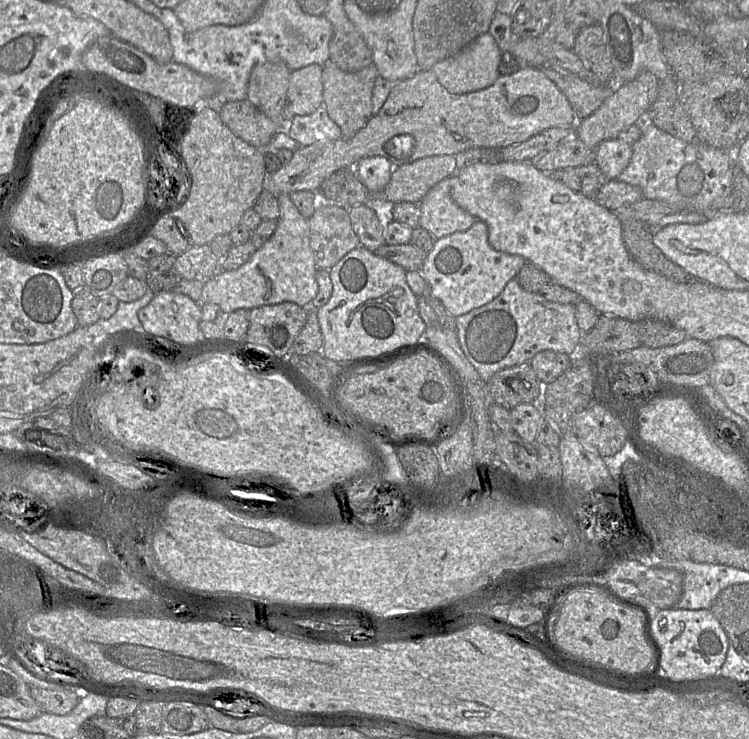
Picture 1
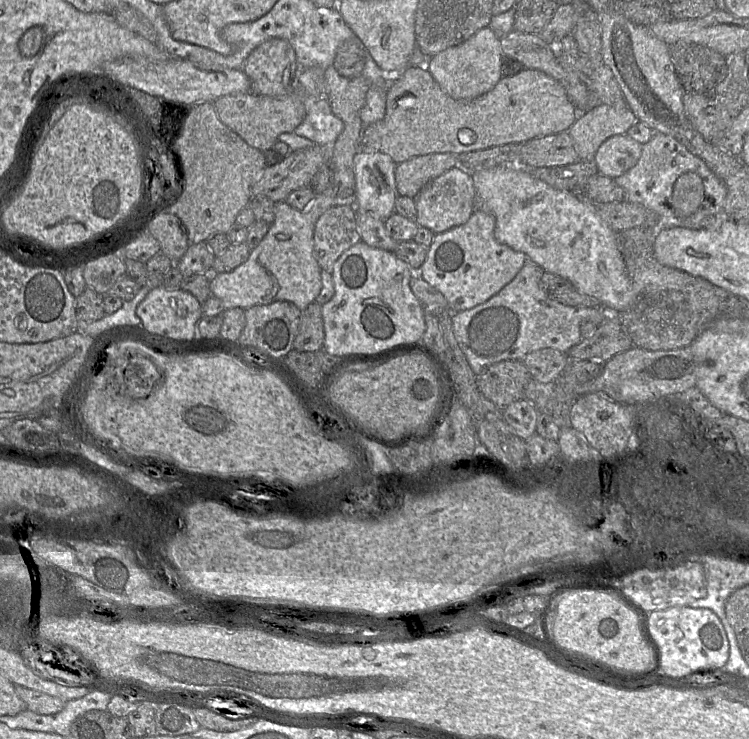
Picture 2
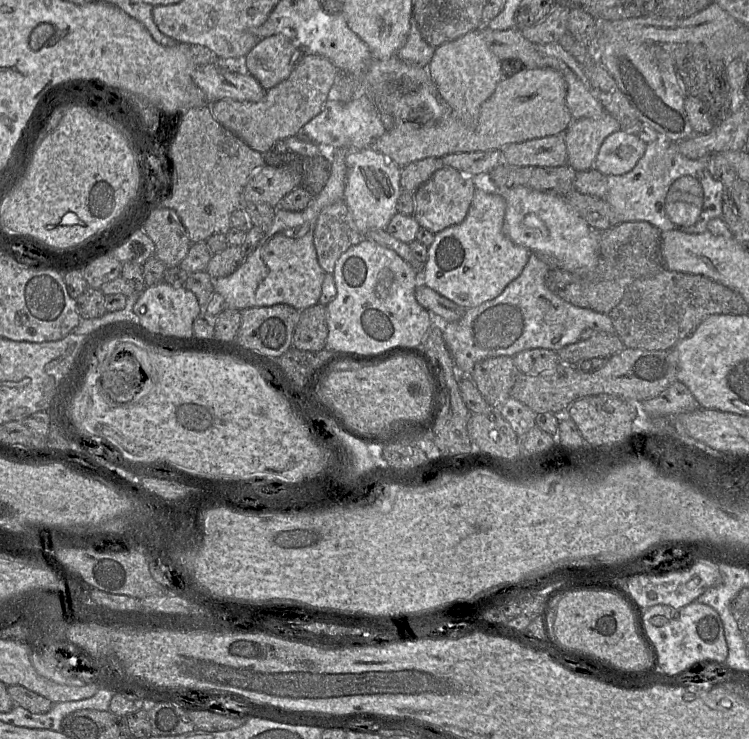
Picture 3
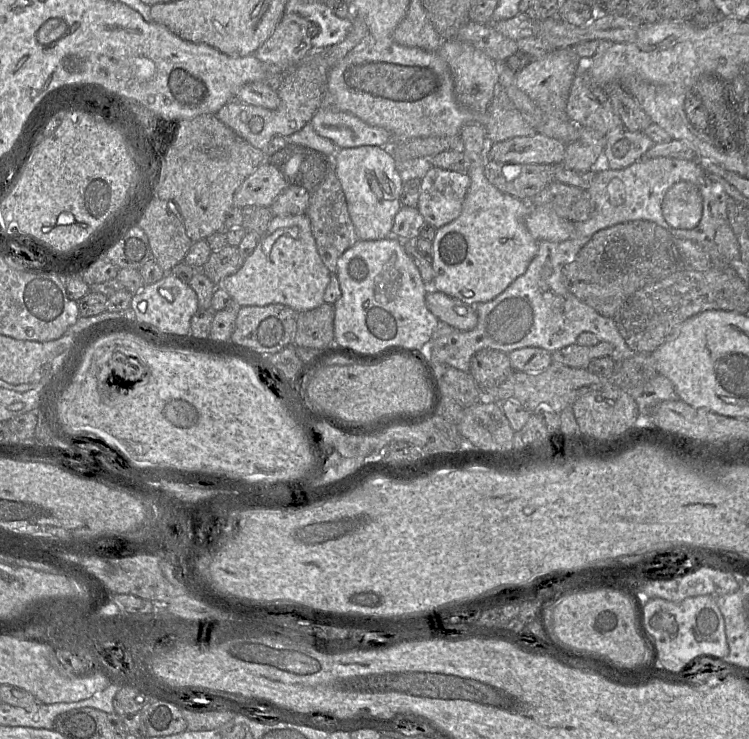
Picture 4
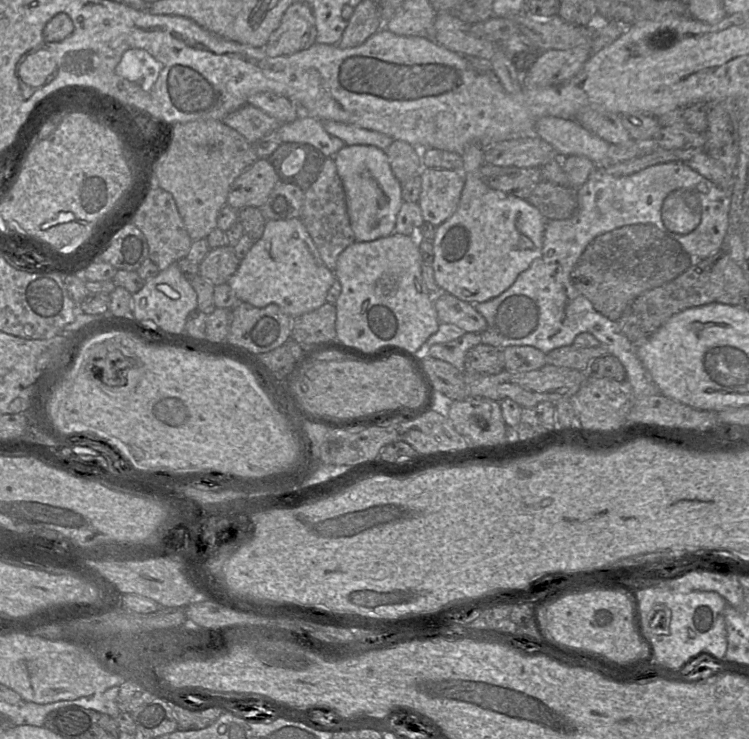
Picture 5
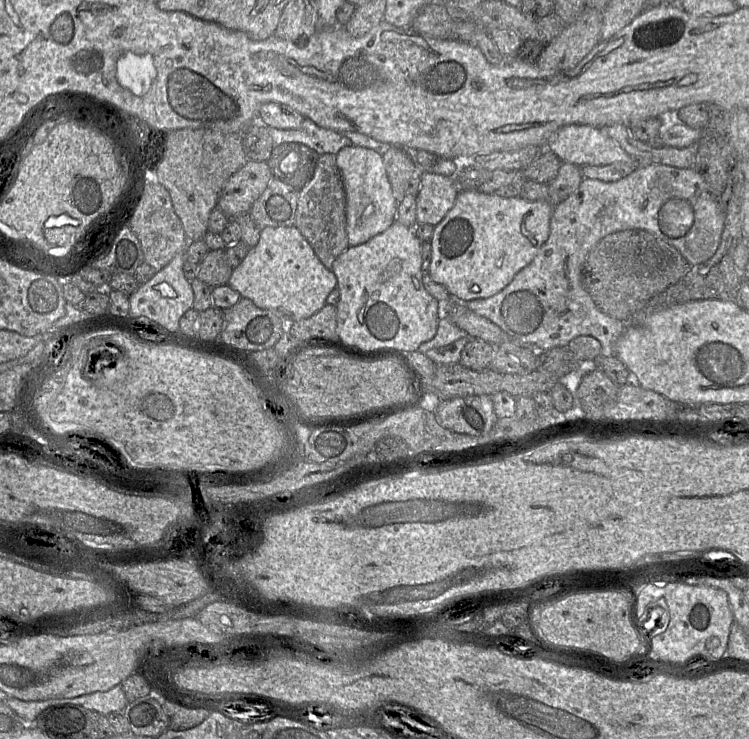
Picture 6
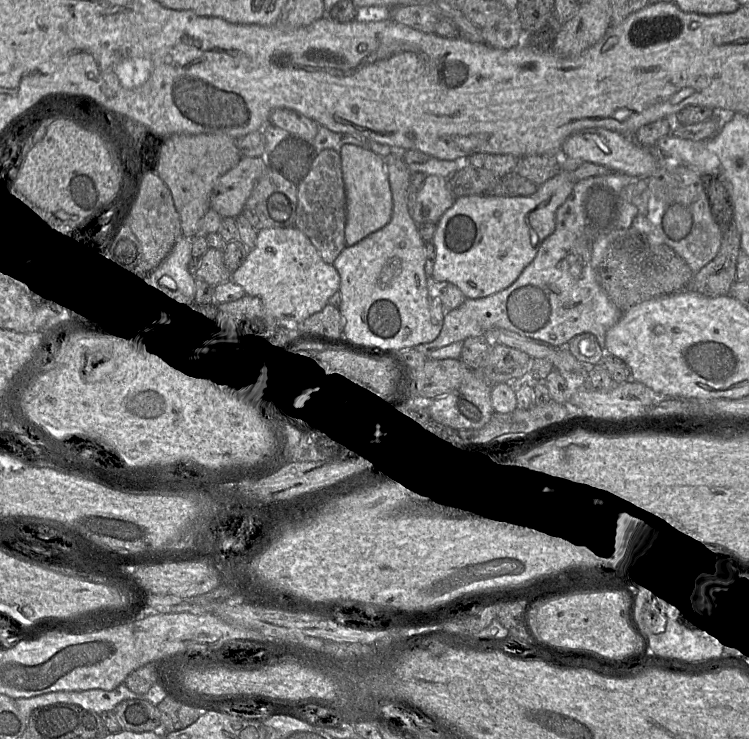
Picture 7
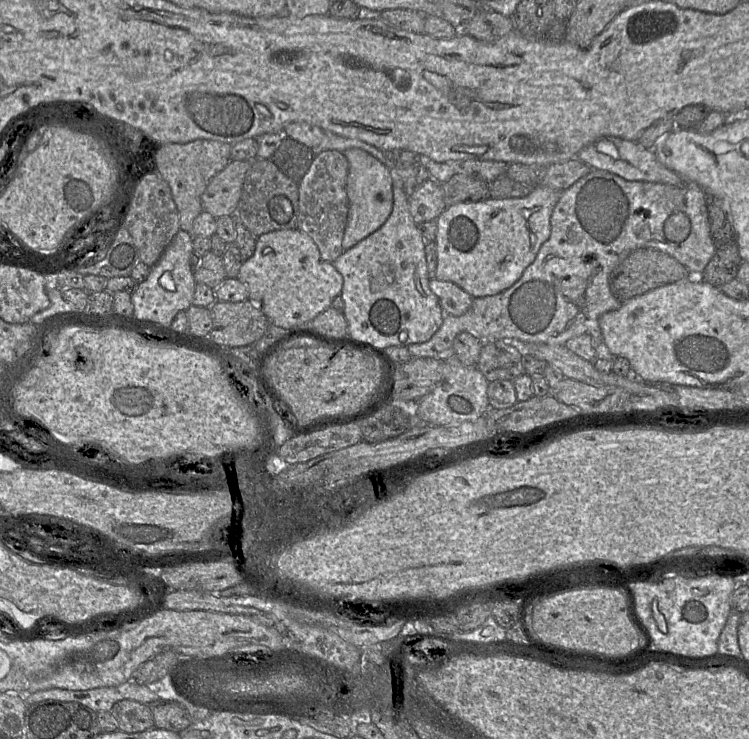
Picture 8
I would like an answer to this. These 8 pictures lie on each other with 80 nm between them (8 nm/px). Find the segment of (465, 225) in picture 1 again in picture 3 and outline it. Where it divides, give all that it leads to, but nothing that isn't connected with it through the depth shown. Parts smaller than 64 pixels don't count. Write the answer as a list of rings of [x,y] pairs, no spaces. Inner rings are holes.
[[[444,166],[432,174],[415,191],[414,218],[420,227],[436,234],[445,228],[461,223],[467,216],[475,194],[474,178],[455,168]]]

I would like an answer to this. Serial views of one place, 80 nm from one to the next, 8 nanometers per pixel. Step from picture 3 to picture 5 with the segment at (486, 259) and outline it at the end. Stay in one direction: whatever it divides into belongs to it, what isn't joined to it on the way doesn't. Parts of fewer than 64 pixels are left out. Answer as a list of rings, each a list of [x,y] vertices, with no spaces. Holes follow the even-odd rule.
[[[479,142],[469,143],[462,153],[464,188],[455,213],[436,228],[433,239],[434,258],[432,268],[437,285],[467,303],[485,302],[507,290],[518,275],[542,255],[547,219],[526,199],[502,194],[490,188],[480,178],[486,147]]]

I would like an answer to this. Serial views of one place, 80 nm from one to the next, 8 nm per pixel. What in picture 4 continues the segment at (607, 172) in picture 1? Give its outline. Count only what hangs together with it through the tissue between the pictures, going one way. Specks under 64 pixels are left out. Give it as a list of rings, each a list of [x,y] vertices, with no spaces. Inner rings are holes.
[[[622,130],[606,136],[604,146],[604,166],[611,170],[627,168],[641,159],[654,146],[654,142],[644,132]]]

